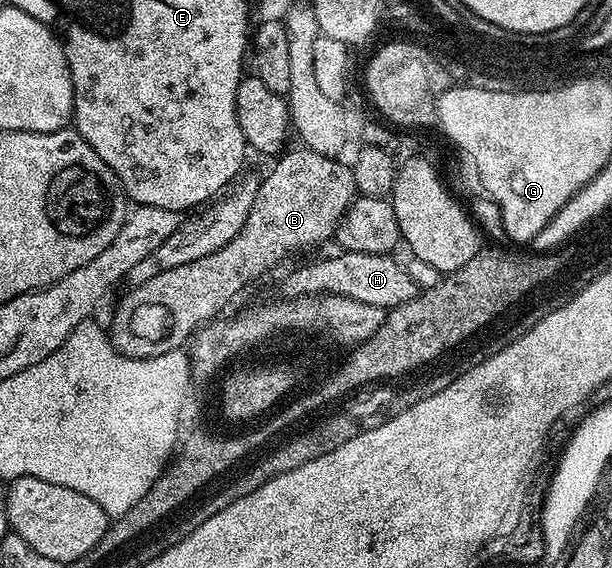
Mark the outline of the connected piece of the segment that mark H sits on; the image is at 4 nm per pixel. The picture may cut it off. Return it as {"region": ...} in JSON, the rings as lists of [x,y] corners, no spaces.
{"region":[[[342,251],[331,259],[322,259],[319,263],[310,263],[299,271],[294,271],[282,283],[285,296],[312,294],[317,291],[343,295],[365,304],[393,309],[412,301],[419,295],[420,288],[409,276],[405,266],[394,260],[393,254],[356,253]]]}

